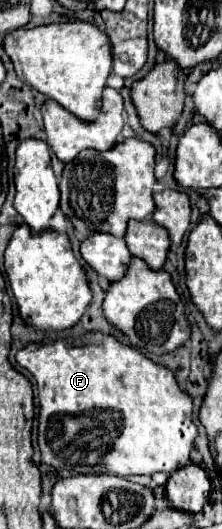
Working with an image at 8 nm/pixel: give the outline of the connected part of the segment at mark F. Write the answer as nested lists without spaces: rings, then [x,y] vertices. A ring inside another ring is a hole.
[[[88,332],[76,340],[58,338],[52,342],[28,344],[16,354],[16,362],[26,368],[38,388],[38,446],[42,462],[72,474],[172,474],[190,462],[190,452],[198,436],[192,422],[192,398],[184,392],[170,368],[152,362],[140,350],[118,342],[110,334]]]

